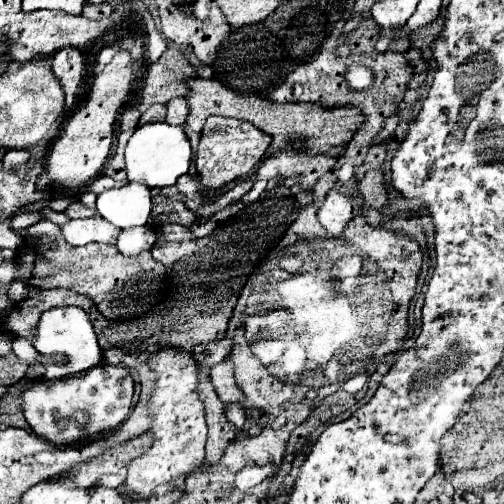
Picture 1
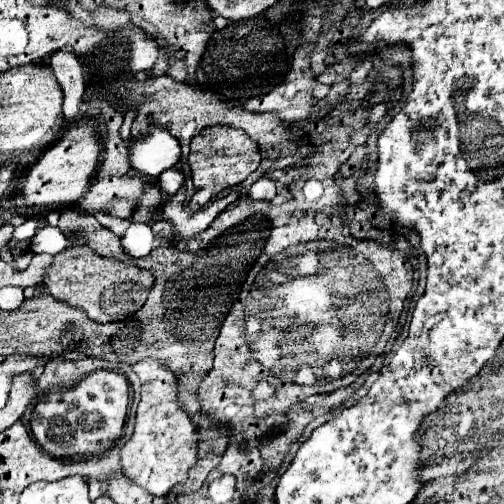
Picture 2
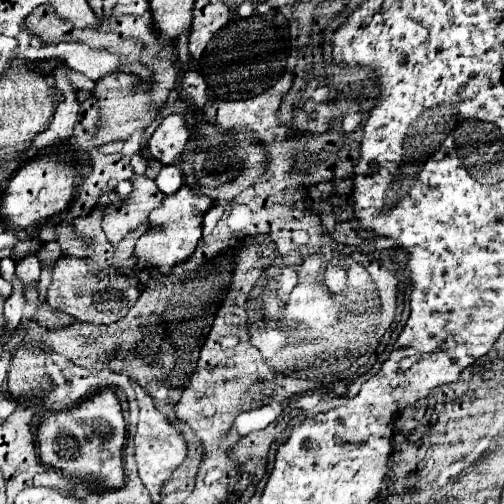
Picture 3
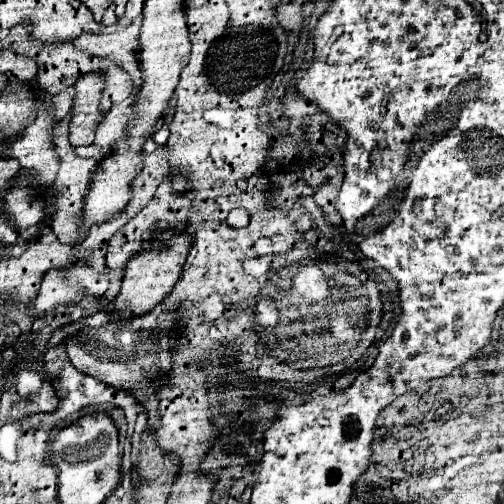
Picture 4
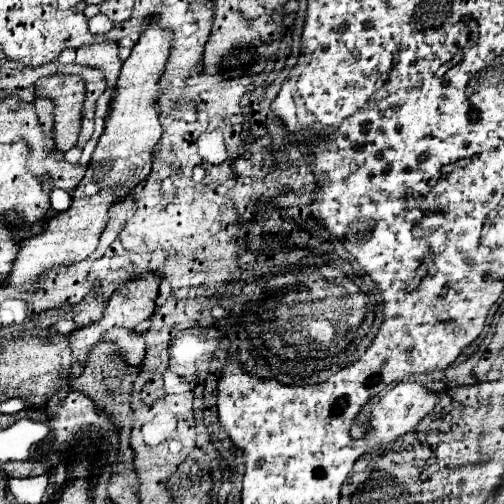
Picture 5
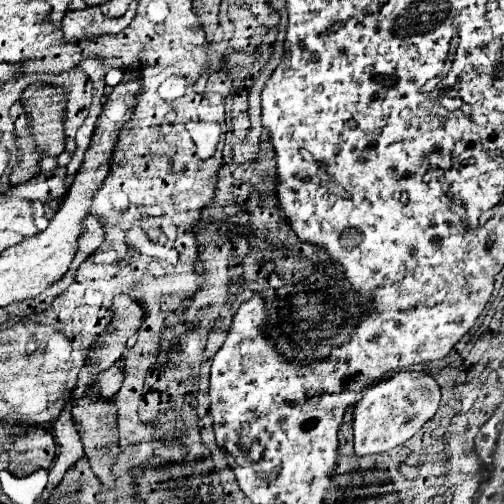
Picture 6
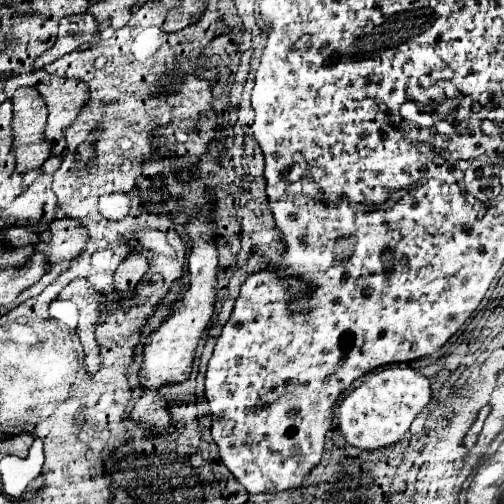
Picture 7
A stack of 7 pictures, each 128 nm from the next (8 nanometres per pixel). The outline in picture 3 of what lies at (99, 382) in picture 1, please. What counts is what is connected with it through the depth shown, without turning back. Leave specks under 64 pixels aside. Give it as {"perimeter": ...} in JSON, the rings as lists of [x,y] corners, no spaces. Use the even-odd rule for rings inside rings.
{"perimeter":[[[108,388],[94,394],[90,400],[76,404],[62,412],[48,412],[38,426],[38,454],[40,460],[68,478],[82,478],[98,488],[122,488],[124,464],[122,448],[126,440],[126,424],[120,402]]]}

